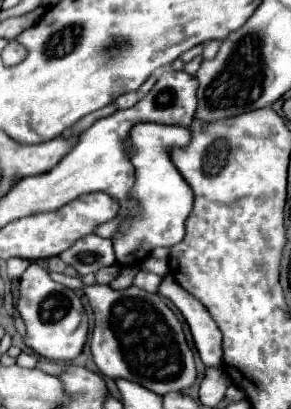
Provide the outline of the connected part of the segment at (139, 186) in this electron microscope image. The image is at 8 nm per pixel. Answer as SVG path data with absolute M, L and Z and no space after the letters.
M140 122L132 127L130 139L136 148L136 154L132 156L132 164L136 168L136 182L130 190L130 200L134 200L138 208L130 210L128 218L120 222L116 234L112 236L116 262L120 266L134 266L146 260L154 248L172 248L174 244L178 244L184 238L184 222L192 210L194 200L190 186L184 182L168 154L172 146L186 146L190 142L188 128Z

